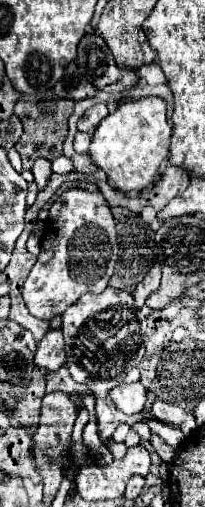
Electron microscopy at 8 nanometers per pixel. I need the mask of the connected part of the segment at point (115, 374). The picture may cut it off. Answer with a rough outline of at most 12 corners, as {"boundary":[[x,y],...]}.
{"boundary":[[114,287],[62,313],[66,367],[96,395],[98,435],[137,422],[180,447],[180,429],[124,415],[108,391],[144,355],[146,315]]}

